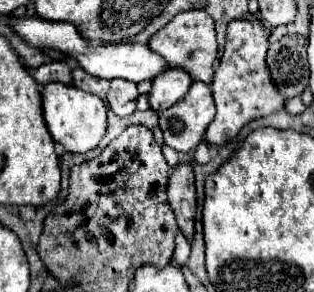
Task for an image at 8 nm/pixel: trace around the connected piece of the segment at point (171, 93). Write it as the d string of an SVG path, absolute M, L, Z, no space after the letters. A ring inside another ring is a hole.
M181 68L163 72L153 80L153 86L149 92L149 108L157 114L163 112L165 108L171 108L177 100L185 96L191 82L193 82L191 76L187 76L185 70Z

